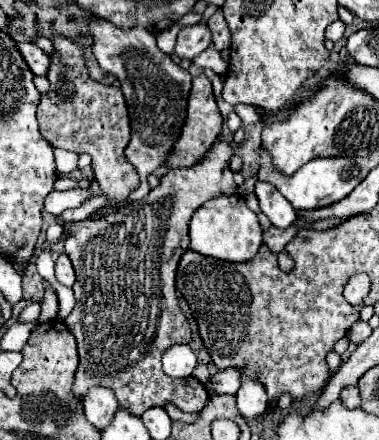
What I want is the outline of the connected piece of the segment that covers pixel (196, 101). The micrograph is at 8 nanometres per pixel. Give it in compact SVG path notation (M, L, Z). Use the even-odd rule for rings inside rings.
M200 76L192 80L192 90L190 90L190 98L188 98L188 110L186 110L186 122L182 126L180 138L176 140L176 146L170 150L168 158L166 158L166 168L178 168L178 166L192 166L196 160L200 160L204 156L204 152L214 144L214 140L220 134L222 128L222 116L218 112L214 94L212 94L212 86L210 80Z

